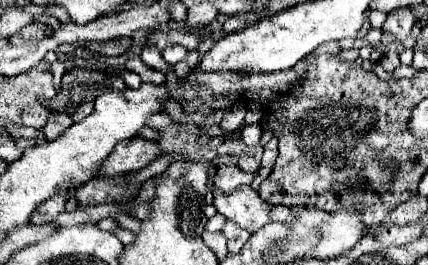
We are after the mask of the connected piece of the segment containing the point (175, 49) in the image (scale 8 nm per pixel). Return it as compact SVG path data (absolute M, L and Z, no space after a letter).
M169 46L167 50L163 50L163 58L165 58L165 62L169 62L169 64L175 64L175 62L179 62L181 58L185 58L185 54L187 54L187 48L183 48L183 46Z

